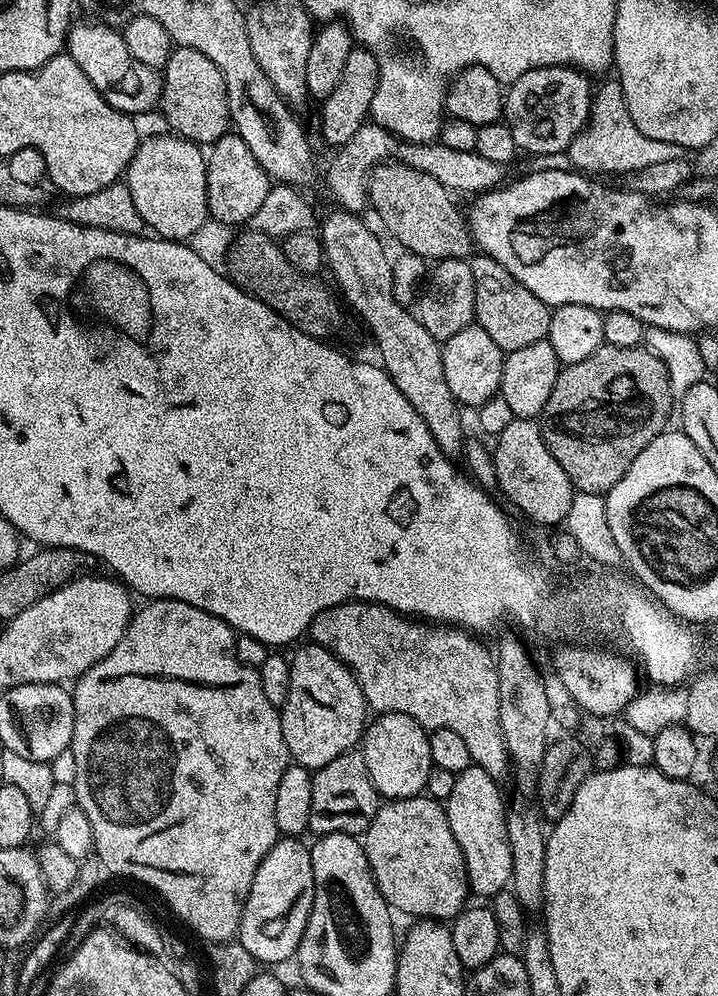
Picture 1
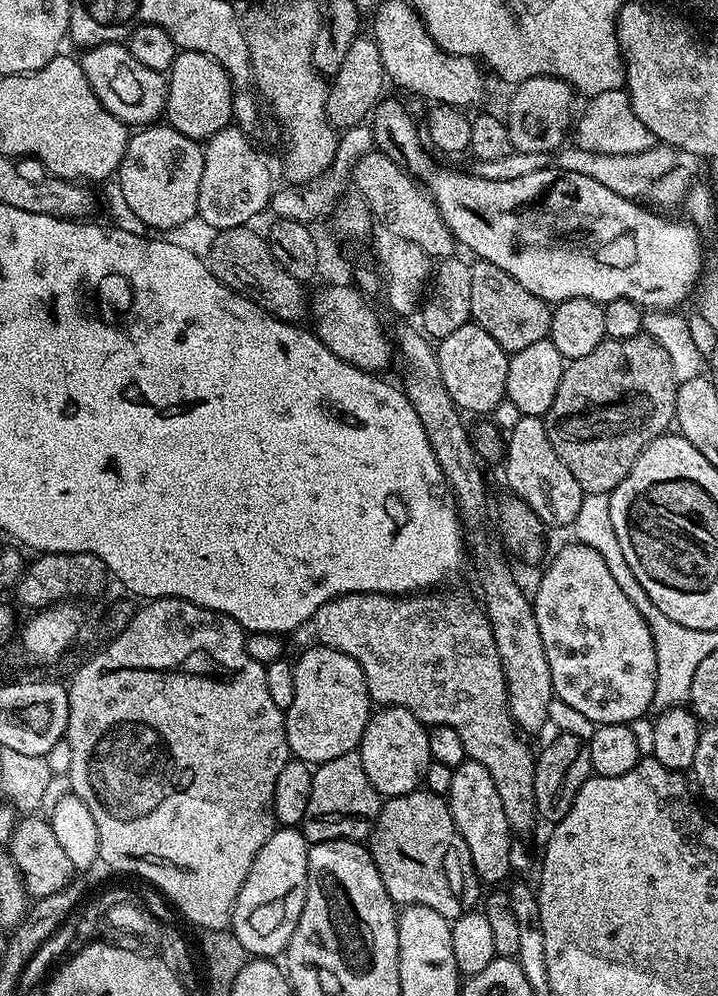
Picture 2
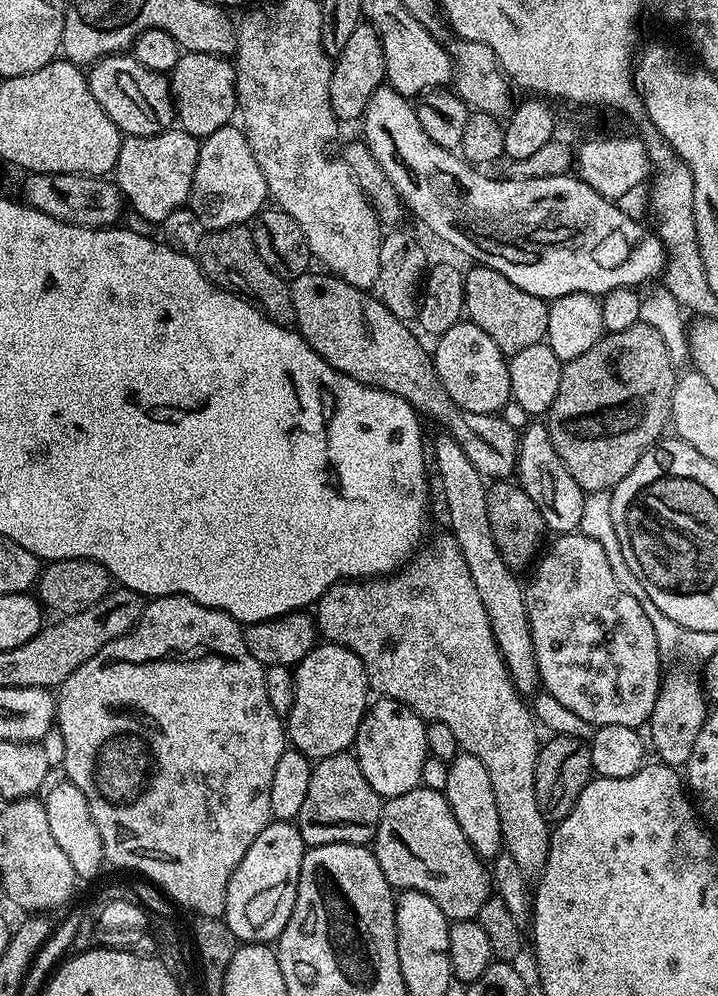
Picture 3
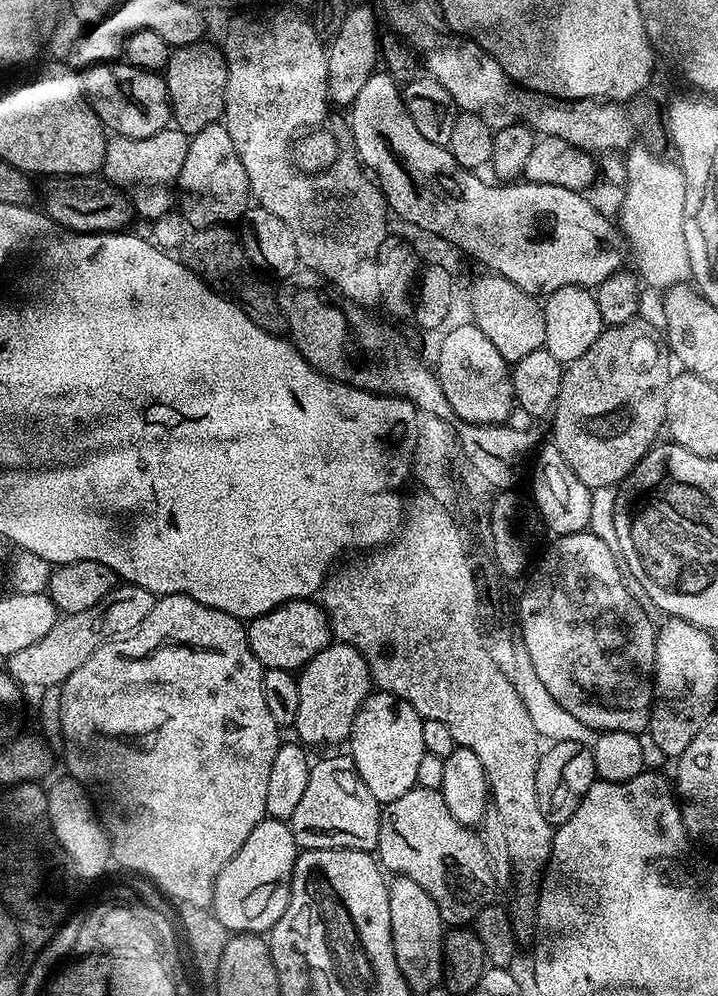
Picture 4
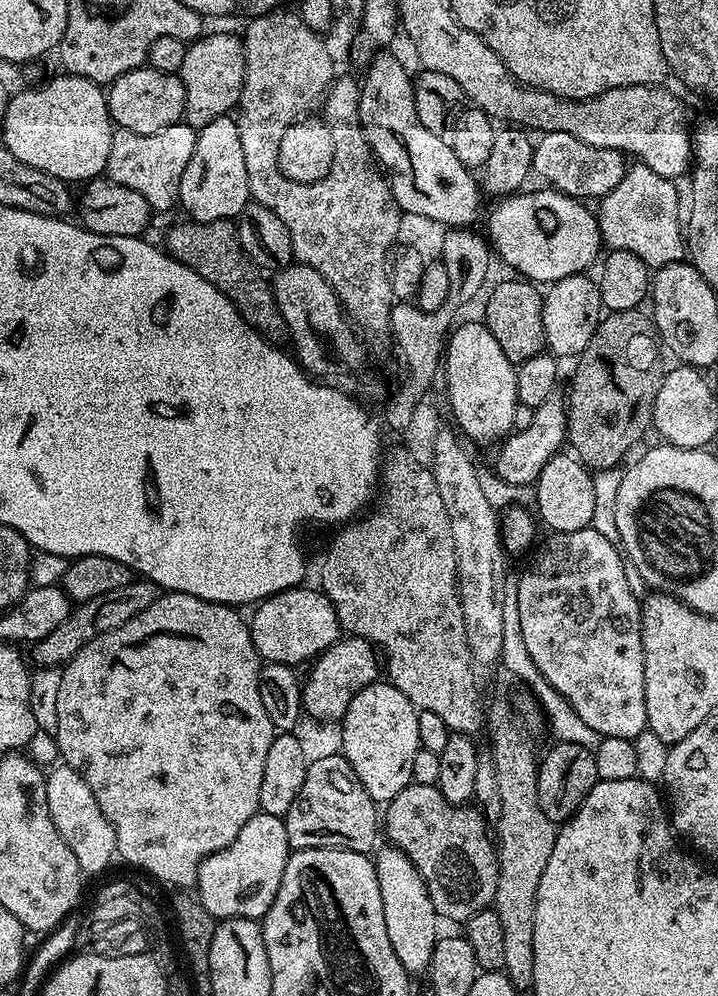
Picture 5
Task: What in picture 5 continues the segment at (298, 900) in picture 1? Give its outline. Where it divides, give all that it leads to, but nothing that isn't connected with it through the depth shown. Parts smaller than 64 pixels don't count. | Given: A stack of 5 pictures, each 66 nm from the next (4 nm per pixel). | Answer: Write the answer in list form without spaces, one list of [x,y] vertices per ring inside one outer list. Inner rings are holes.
[[[259,811],[250,822],[246,822],[246,826],[242,826],[242,830],[238,830],[238,838],[234,838],[230,846],[218,850],[200,864],[194,885],[195,895],[217,921],[230,918],[259,921],[270,910],[278,886],[282,886],[282,874],[289,855],[283,819]]]

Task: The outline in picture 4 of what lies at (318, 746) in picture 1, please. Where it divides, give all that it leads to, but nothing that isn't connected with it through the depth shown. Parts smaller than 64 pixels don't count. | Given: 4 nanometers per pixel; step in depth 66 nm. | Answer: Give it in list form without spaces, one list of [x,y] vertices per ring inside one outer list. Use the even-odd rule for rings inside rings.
[[[332,643],[299,669],[298,718],[294,731],[300,736],[306,735],[308,728],[336,732],[340,739],[347,741],[352,734],[354,718],[373,688],[372,675],[364,655],[352,644]]]

